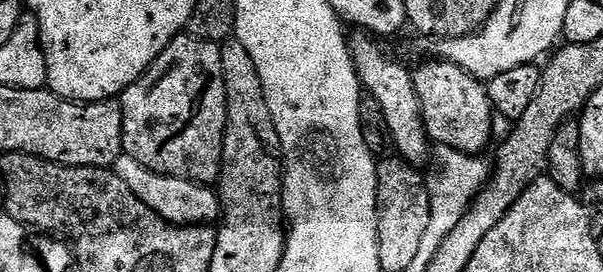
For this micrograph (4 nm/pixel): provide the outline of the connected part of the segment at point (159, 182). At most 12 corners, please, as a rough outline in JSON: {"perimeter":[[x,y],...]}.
{"perimeter":[[125,153],[112,169],[177,227],[221,216],[213,186],[156,173]]}

